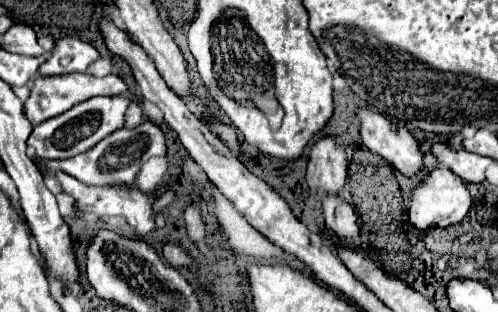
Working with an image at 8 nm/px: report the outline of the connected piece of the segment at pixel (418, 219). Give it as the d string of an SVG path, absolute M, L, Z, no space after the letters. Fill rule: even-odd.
M438 167L426 177L424 185L416 187L416 191L412 193L408 217L410 217L410 223L418 229L450 227L450 225L460 223L468 215L470 205L472 205L472 197L466 189L464 181L456 173L452 173L448 167Z

